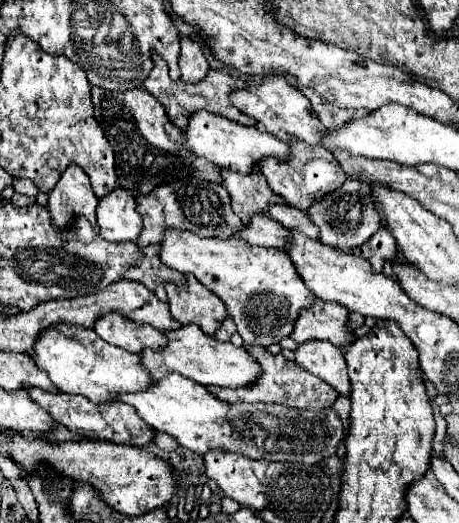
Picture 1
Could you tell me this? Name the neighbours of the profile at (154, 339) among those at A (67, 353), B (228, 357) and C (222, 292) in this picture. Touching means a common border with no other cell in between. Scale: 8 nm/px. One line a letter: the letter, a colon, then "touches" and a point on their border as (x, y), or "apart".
A: touches (114, 344)
B: touches (160, 349)
C: apart

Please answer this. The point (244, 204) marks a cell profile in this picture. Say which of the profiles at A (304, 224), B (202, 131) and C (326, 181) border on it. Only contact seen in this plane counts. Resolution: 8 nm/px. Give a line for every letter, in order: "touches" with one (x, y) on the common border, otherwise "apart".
A: touches (273, 204)
B: touches (239, 172)
C: touches (271, 187)

